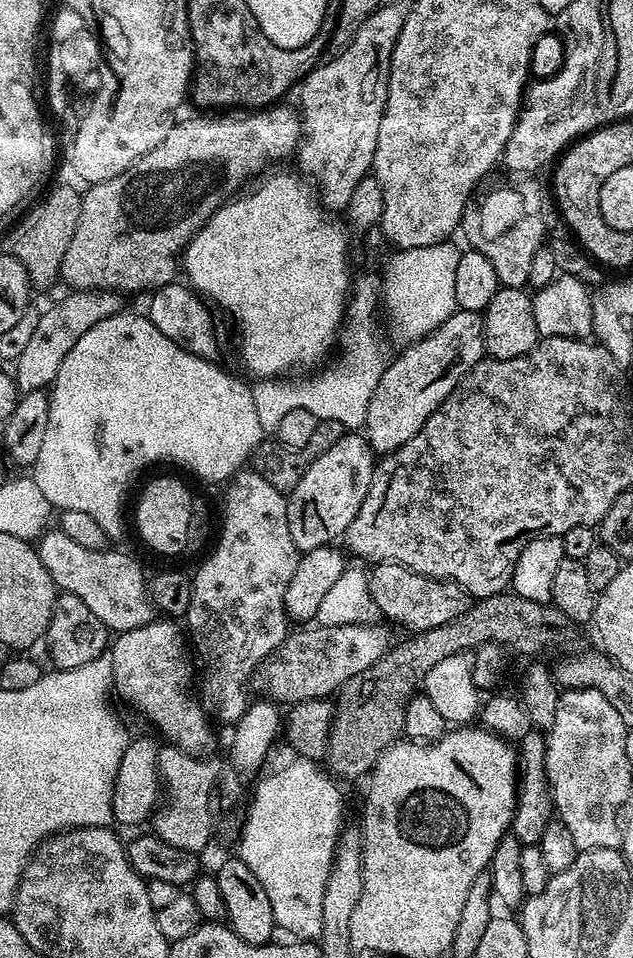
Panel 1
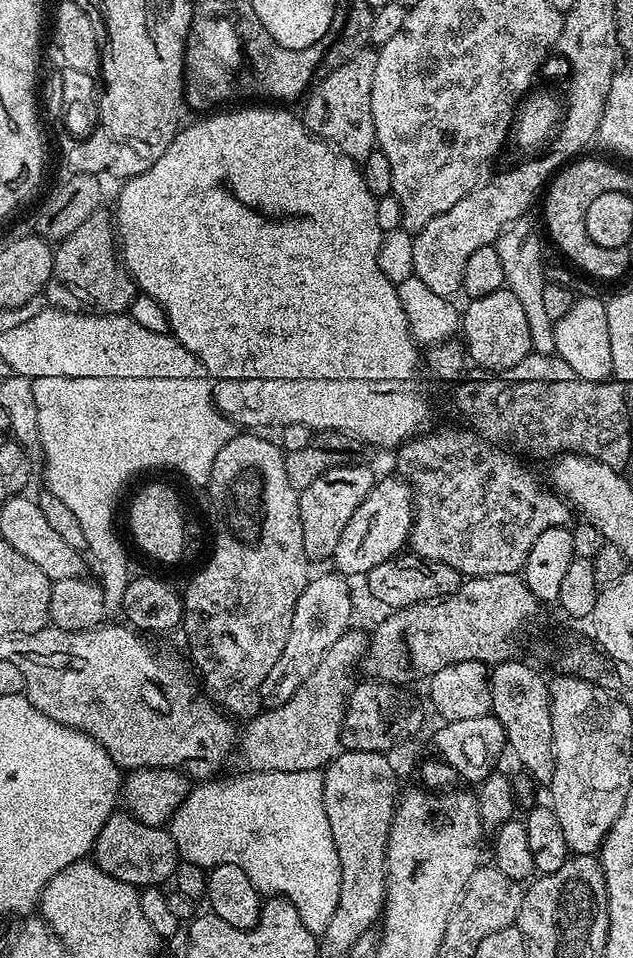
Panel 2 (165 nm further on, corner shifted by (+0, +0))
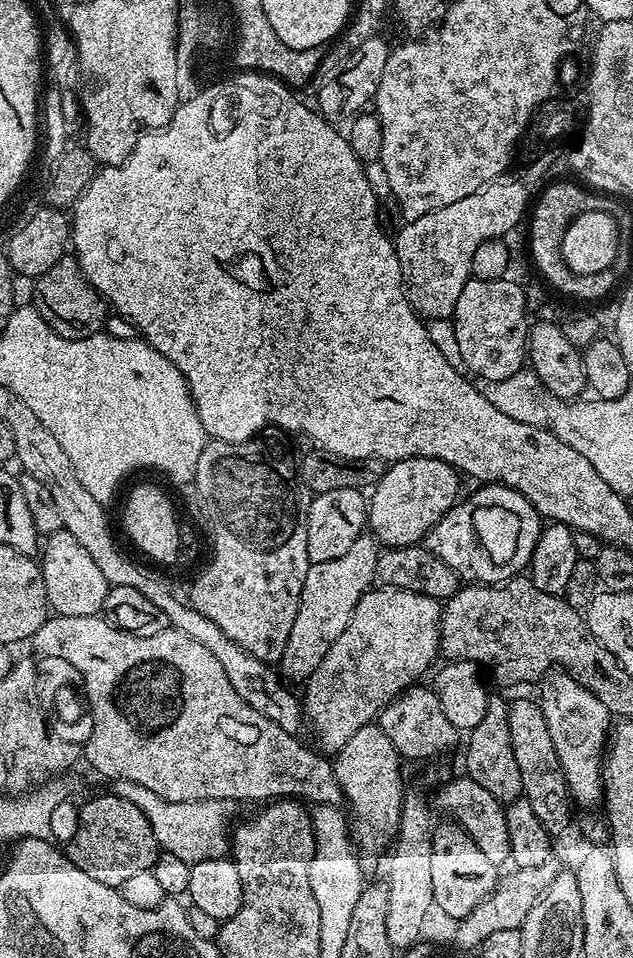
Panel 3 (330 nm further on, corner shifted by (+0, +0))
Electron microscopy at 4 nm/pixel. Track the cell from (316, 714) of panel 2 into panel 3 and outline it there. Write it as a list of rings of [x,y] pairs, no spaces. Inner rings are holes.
[[[373,586],[367,592],[362,594],[362,598],[358,602],[358,606],[354,606],[354,614],[350,618],[350,622],[346,626],[346,630],[342,630],[342,634],[338,634],[338,642],[334,642],[334,646],[330,646],[330,650],[326,650],[326,658],[322,658],[322,666],[318,666],[318,670],[314,670],[314,674],[308,677],[306,683],[303,685],[304,696],[302,692],[302,707],[304,715],[316,727],[316,736],[321,740],[318,745],[319,751],[324,754],[335,754],[342,750],[346,742],[349,742],[358,730],[367,724],[373,723],[379,717],[380,713],[384,711],[395,696],[413,687],[417,683],[416,680],[428,667],[431,666],[435,660],[438,660],[438,629],[440,626],[440,614],[442,611],[441,601],[430,598],[426,594],[418,594],[410,590],[402,590],[401,588],[381,588]]]

